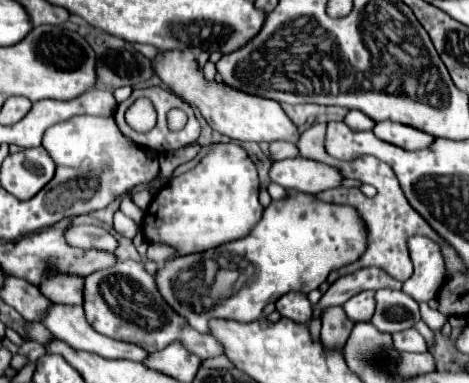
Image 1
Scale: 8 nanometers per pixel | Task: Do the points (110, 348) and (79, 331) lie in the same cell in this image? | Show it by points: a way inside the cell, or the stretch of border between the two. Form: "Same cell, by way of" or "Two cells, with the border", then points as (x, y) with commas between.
Same cell, by way of (95, 341)

